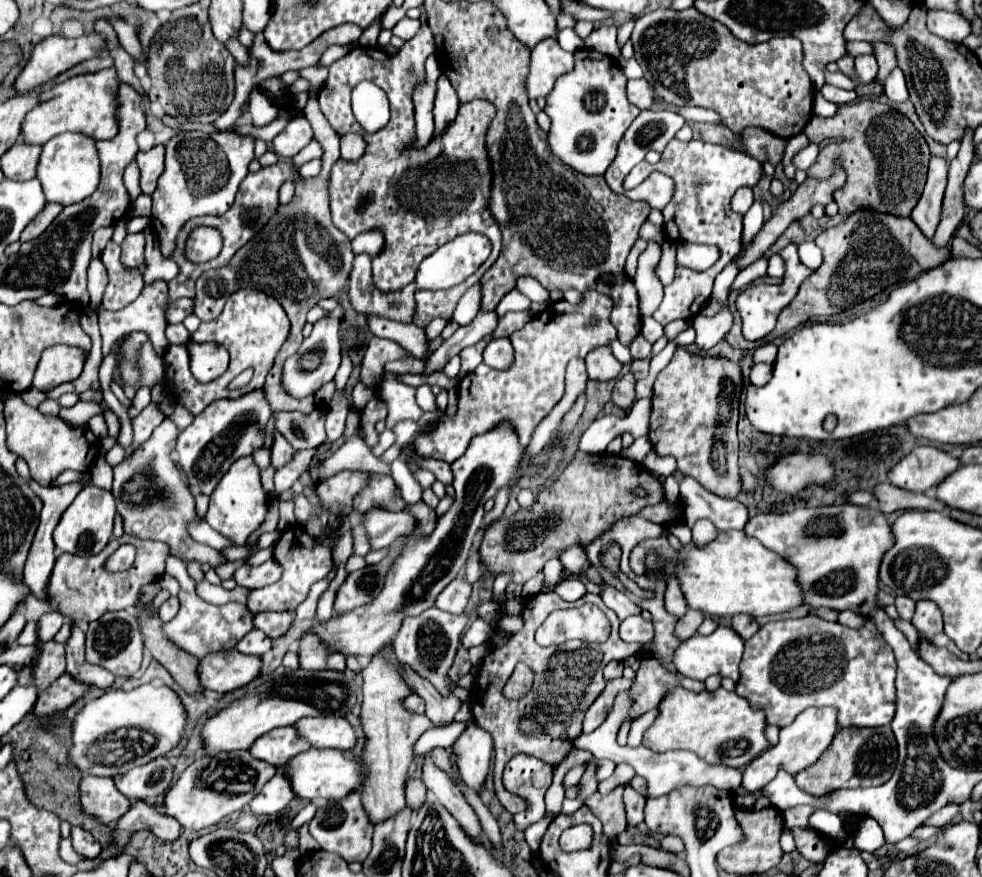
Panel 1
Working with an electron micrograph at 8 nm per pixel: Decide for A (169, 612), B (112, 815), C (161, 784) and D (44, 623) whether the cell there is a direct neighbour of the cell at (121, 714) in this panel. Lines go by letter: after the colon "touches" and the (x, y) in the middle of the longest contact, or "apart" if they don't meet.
A: apart
B: touches (97, 775)
C: touches (141, 765)
D: apart

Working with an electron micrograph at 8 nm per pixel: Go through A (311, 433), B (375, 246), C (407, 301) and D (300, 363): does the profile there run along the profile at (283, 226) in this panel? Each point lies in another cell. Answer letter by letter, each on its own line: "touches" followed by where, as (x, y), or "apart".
A: touches (296, 410)
B: touches (351, 248)
C: touches (351, 267)
D: touches (282, 375)

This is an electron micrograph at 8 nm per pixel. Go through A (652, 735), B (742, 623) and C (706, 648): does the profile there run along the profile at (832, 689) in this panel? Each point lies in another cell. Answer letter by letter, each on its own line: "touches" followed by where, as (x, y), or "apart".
A: touches (752, 705)
B: touches (753, 634)
C: touches (740, 661)

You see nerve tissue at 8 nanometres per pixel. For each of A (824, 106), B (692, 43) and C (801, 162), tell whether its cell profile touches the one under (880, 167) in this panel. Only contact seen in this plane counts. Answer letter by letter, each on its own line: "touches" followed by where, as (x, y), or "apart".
A: touches (827, 116)
B: touches (806, 123)
C: touches (815, 162)

